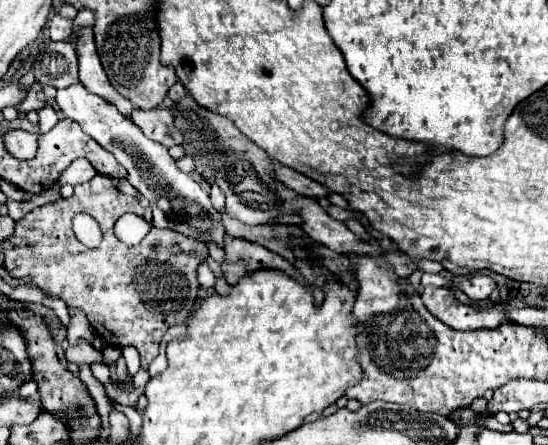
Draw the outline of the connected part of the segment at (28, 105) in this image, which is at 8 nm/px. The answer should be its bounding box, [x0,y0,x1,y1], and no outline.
[18,84,46,112]

